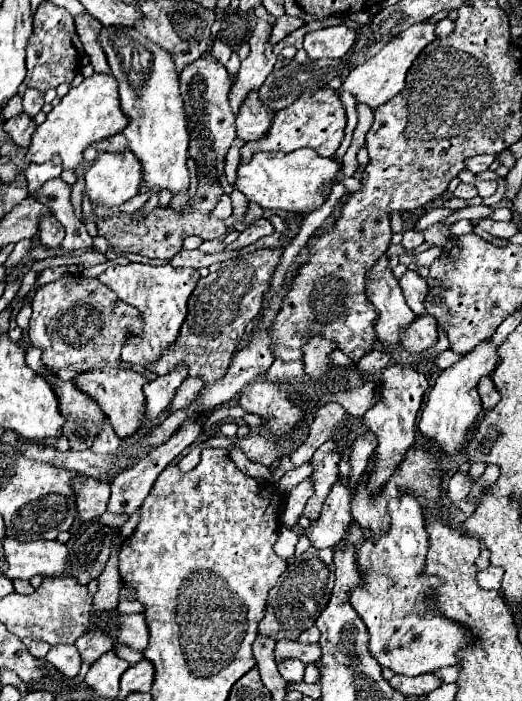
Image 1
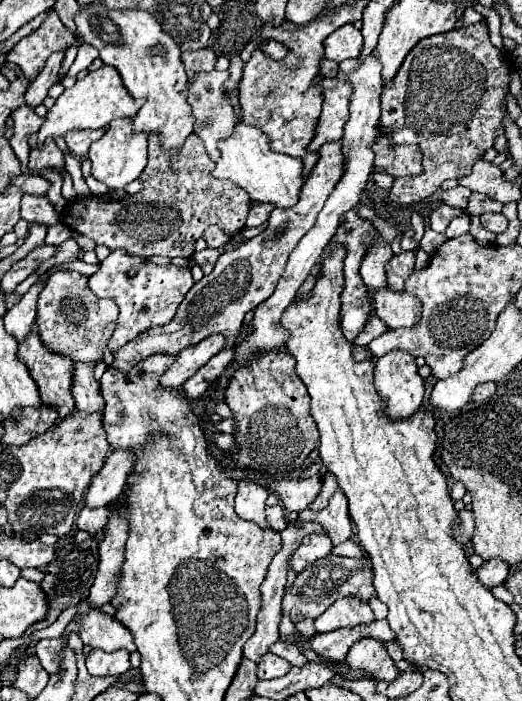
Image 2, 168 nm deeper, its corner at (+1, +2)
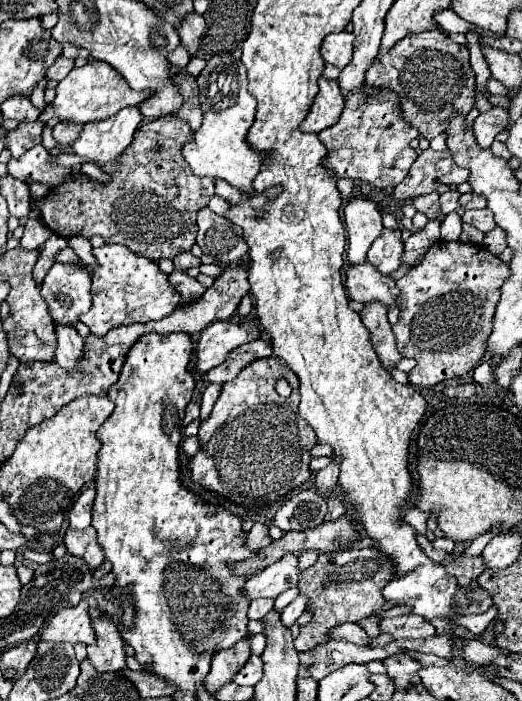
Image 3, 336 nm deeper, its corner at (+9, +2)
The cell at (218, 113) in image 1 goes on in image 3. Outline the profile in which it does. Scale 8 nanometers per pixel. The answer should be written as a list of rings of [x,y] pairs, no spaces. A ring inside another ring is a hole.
[[[190,13],[190,15],[182,21],[182,25],[180,25],[180,29],[178,29],[180,45],[186,47],[186,51],[188,51],[190,55],[196,55],[196,51],[198,51],[198,47],[200,47],[200,41],[202,41],[202,35],[204,35],[204,29],[206,29],[204,17],[200,17],[200,15],[196,15],[196,13]]]

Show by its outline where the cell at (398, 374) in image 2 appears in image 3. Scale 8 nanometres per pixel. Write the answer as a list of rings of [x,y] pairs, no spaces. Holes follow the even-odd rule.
[[[366,305],[360,317],[362,317],[362,323],[366,325],[366,329],[370,331],[370,343],[374,347],[374,351],[378,353],[382,367],[386,371],[390,371],[392,367],[396,367],[400,363],[402,355],[396,347],[396,339],[394,339],[390,323],[386,319],[384,305]]]

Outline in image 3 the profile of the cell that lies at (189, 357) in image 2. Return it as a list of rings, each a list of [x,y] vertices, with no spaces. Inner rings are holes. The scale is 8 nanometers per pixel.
[[[220,321],[208,325],[204,333],[196,339],[196,373],[204,373],[212,369],[214,365],[220,365],[224,361],[224,355],[232,351],[236,345],[248,343],[252,339],[258,339],[260,333],[252,325],[236,325],[232,321]]]

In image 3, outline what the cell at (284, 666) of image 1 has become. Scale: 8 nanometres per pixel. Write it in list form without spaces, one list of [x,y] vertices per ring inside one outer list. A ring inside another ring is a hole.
[[[250,655],[246,665],[240,669],[240,673],[234,677],[234,683],[238,685],[256,685],[262,679],[262,659],[256,655]]]

